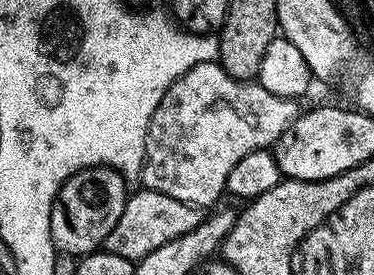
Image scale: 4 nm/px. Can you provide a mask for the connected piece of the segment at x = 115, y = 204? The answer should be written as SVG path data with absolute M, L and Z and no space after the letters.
M96 166L72 174L72 178L68 178L64 186L60 186L54 199L50 215L49 243L53 247L55 244L58 252L75 258L99 251L105 245L108 234L112 234L120 214L124 214L127 195L128 181L117 168Z

